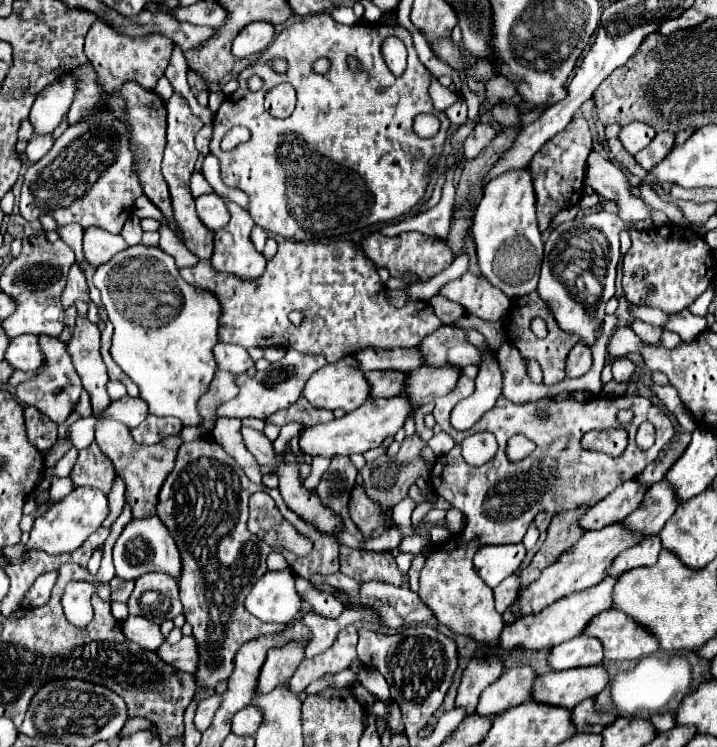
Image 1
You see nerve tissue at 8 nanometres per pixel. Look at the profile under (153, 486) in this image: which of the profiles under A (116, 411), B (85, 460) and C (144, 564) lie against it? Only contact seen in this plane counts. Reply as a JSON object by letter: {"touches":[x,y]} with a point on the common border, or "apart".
{"A":{"touches":[117,420]},"B":{"touches":[106,456]},"C":{"touches":[143,519]}}

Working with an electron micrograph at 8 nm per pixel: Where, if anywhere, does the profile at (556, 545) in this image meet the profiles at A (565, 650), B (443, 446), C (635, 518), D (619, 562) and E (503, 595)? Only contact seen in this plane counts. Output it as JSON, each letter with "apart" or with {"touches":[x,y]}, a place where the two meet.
{"A":"apart","B":"apart","C":"apart","D":"apart","E":{"touches":[520,582]}}

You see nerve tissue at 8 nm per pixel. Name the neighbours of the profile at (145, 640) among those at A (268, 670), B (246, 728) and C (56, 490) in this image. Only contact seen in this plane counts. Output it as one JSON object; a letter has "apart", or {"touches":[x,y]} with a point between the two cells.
{"A":"apart","B":"apart","C":"apart"}

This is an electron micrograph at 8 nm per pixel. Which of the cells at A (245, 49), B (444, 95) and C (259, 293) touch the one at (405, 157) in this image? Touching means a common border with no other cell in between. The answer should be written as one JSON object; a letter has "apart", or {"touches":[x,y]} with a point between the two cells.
{"A":{"touches":[264,49]},"B":{"touches":[431,98]},"C":{"touches":[301,240]}}

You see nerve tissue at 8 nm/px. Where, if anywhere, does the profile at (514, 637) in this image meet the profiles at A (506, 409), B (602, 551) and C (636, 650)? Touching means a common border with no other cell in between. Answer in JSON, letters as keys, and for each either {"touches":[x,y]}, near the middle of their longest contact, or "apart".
{"A":{"touches":[500,633]},"B":{"touches":[555,602]},"C":{"touches":[594,616]}}

